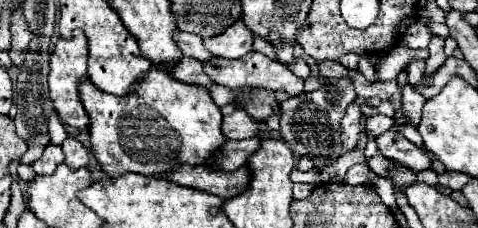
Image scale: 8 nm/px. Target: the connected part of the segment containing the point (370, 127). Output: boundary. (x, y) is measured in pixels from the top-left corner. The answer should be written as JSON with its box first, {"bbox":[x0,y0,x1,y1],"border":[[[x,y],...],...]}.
{"bbox":[364,114,395,137],"border":[[[376,114],[367,118],[364,131],[371,136],[377,137],[389,130],[395,124],[395,118],[389,118],[381,114]]]}

